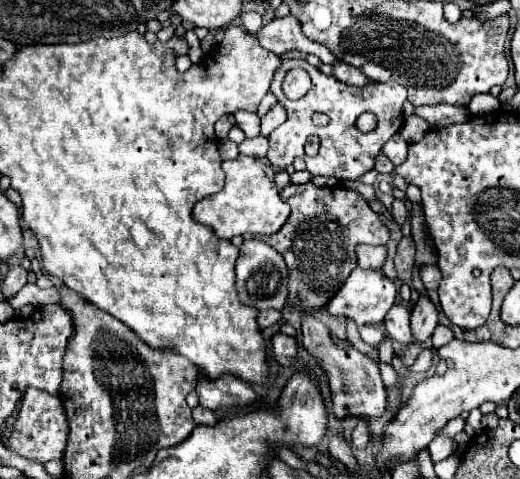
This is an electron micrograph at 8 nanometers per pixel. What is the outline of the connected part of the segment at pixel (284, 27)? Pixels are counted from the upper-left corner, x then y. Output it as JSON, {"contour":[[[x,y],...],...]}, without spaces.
{"contour":[[[294,16],[278,18],[278,20],[272,20],[270,24],[266,24],[258,32],[258,42],[262,44],[262,48],[266,48],[278,56],[296,48],[300,52],[308,52],[308,54],[318,56],[324,64],[336,62],[336,58],[326,50],[324,45],[316,44],[316,42],[308,40],[306,36],[302,36],[300,24]]]}

